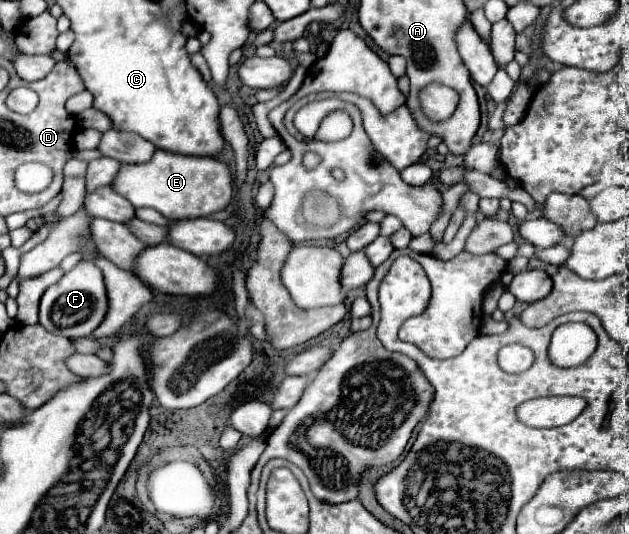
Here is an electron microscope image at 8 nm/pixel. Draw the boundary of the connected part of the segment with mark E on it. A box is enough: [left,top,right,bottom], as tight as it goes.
[113,150,233,220]

